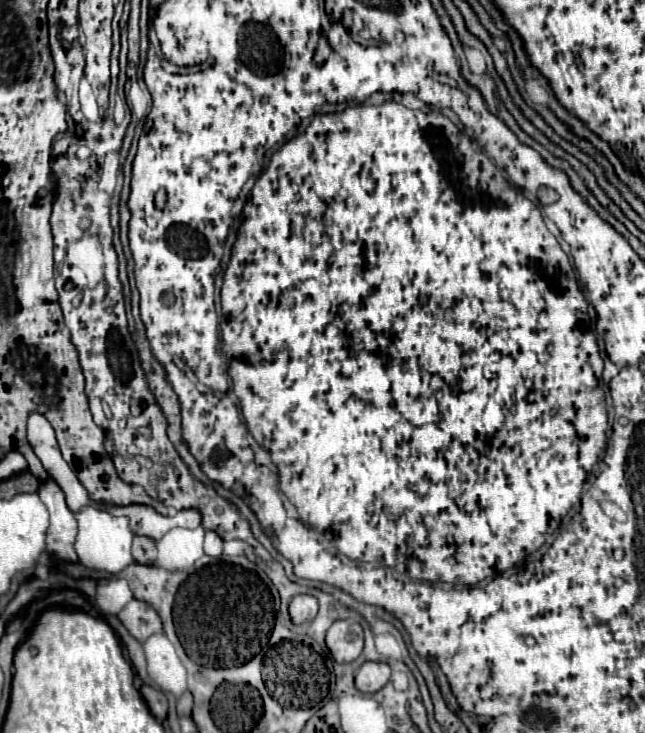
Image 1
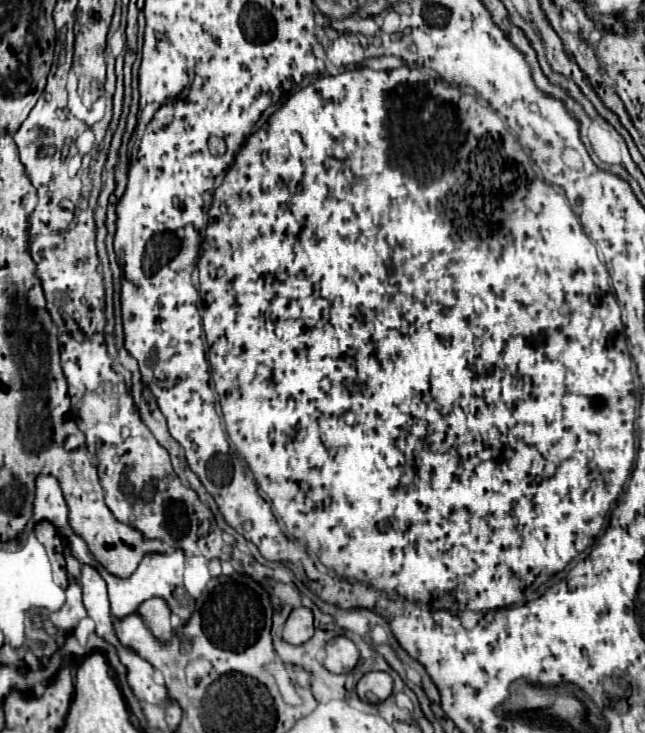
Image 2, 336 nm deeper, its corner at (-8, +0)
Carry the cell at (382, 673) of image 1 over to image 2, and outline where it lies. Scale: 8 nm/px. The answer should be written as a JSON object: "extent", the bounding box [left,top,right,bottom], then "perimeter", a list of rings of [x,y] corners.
{"extent":[357,672,393,702],"perimeter":[[[369,672],[357,682],[357,694],[363,702],[383,702],[391,692],[393,692],[393,678],[387,672]]]}

